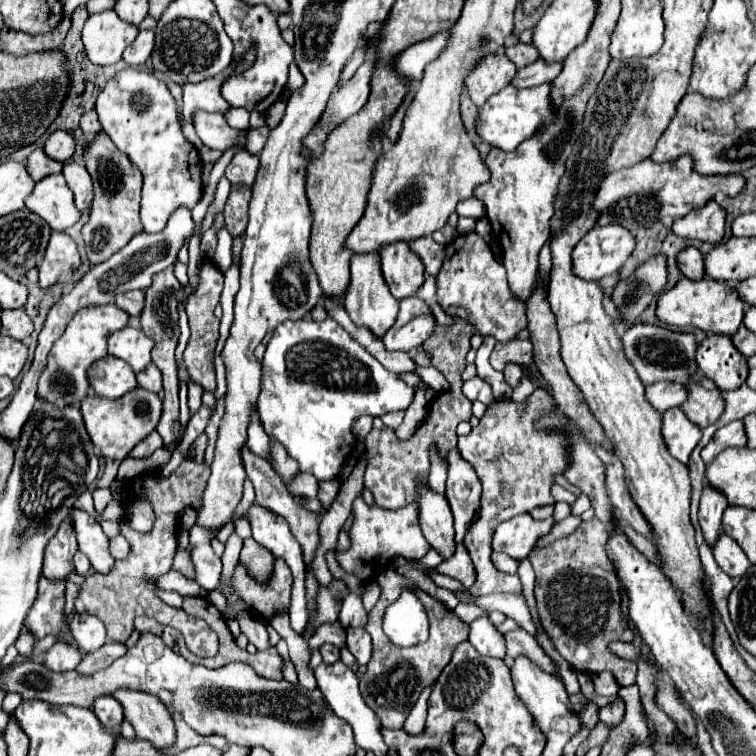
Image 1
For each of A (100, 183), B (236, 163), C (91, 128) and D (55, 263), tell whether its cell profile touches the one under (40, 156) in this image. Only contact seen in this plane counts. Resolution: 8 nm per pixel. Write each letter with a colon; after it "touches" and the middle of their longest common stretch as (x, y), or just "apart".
A: apart
B: apart
C: apart
D: apart

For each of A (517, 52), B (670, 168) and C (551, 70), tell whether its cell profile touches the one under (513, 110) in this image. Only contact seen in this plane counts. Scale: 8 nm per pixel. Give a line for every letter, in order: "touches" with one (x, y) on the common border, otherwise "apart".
A: apart
B: apart
C: touches (528, 87)

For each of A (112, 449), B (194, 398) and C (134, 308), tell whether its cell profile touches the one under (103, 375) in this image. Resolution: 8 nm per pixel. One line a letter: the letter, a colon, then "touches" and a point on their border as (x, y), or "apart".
A: touches (111, 398)
B: apart
C: apart

